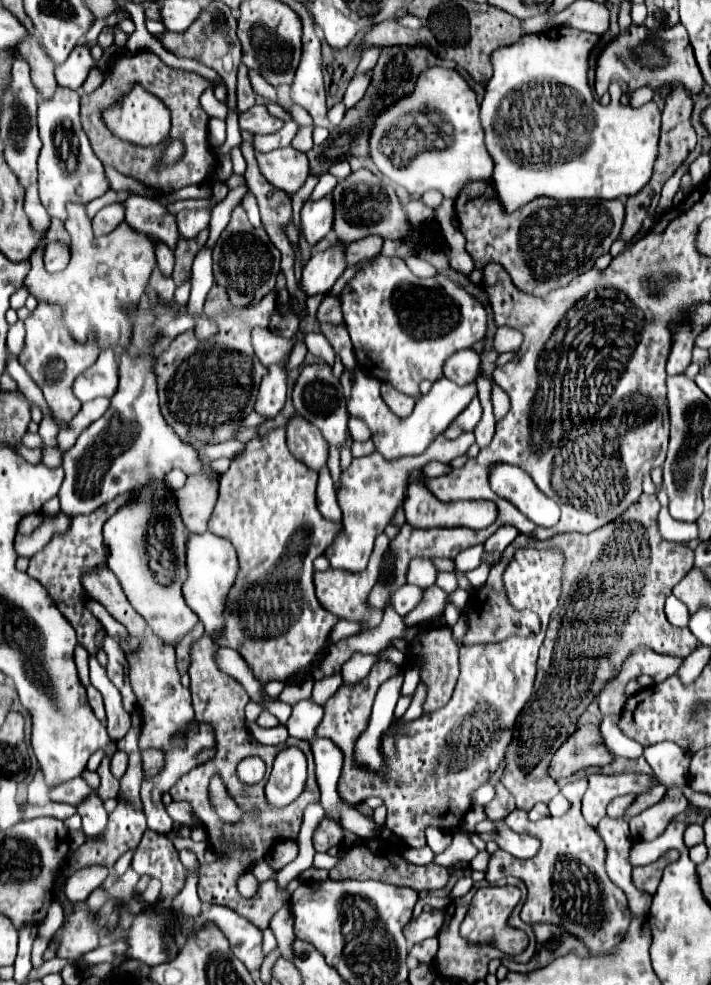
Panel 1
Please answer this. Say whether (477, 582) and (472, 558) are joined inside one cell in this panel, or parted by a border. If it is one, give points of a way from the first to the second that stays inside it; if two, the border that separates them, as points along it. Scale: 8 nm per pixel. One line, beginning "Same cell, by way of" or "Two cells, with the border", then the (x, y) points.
Two cells, with the border (473, 589), (470, 580), (466, 578), (466, 573), (478, 568), (484, 562)

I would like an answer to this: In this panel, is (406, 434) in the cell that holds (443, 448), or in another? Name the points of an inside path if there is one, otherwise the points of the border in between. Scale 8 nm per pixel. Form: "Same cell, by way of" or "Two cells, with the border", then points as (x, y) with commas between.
Two cells, with the border (395, 460), (406, 456), (423, 454), (423, 451), (426, 451), (430, 447), (430, 444), (433, 444), (434, 440), (438, 436), (444, 435)

